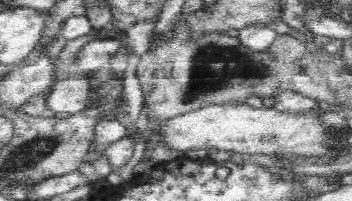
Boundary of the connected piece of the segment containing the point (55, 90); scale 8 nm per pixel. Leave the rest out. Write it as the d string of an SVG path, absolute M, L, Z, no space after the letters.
M72 75L53 86L46 103L50 114L55 112L78 113L87 103L90 86L88 76Z

